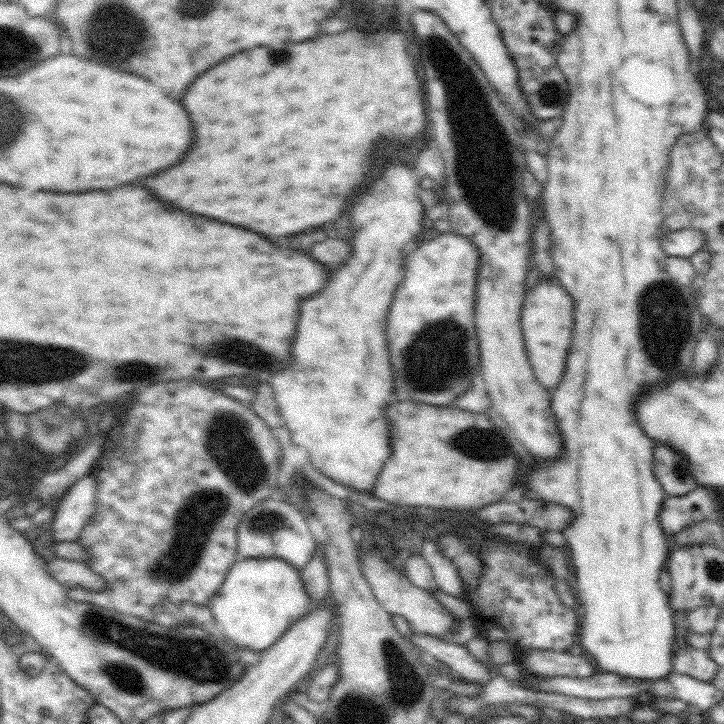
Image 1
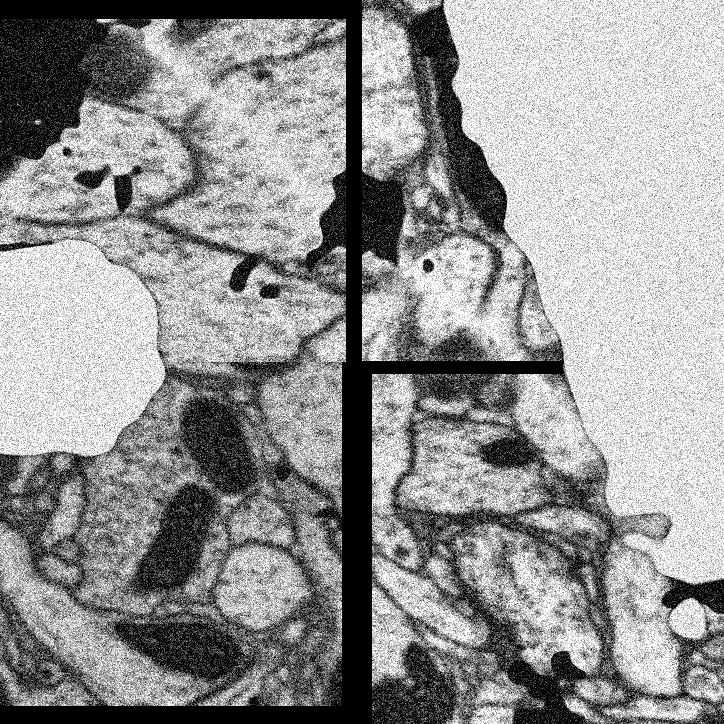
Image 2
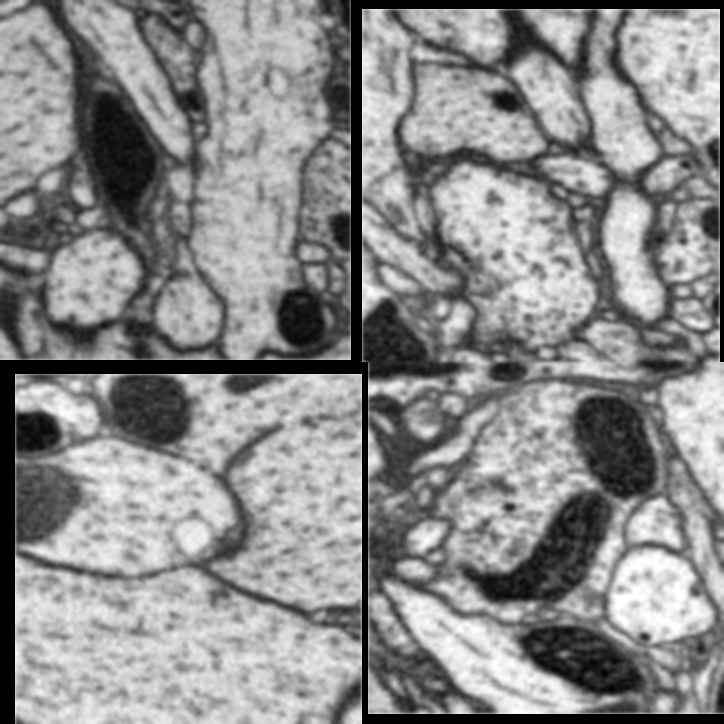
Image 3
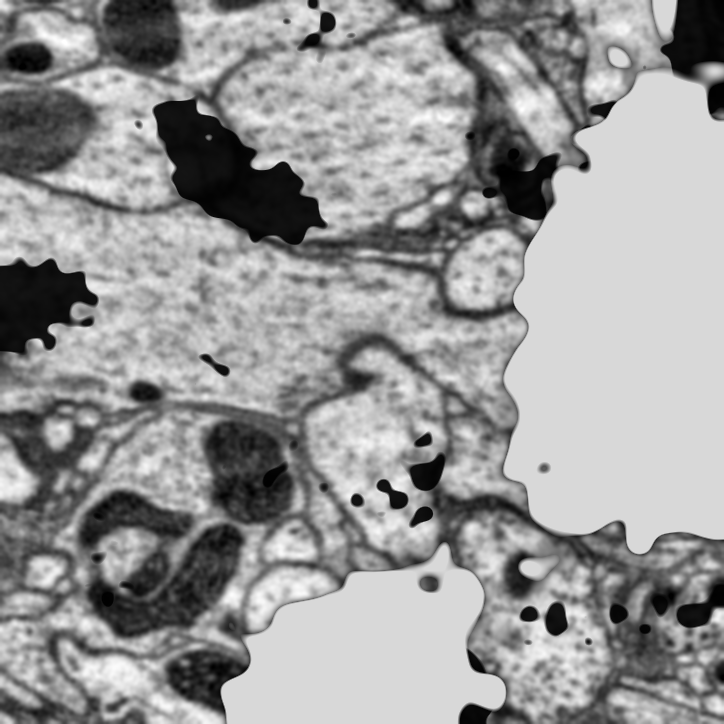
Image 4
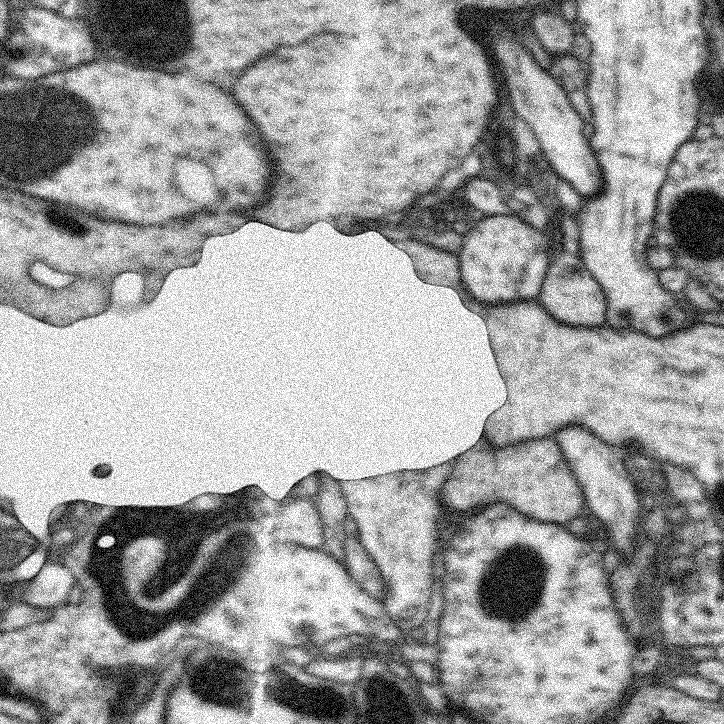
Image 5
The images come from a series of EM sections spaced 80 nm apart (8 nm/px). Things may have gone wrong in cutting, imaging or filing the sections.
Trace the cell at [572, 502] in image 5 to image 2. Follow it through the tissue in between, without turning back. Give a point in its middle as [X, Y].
[464, 467]

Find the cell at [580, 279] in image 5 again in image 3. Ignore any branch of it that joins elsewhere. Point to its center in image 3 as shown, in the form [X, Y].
[190, 315]

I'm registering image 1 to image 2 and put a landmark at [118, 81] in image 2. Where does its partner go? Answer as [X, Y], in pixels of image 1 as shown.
[131, 49]

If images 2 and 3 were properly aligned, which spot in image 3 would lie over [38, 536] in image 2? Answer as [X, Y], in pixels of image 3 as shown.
[408, 535]

